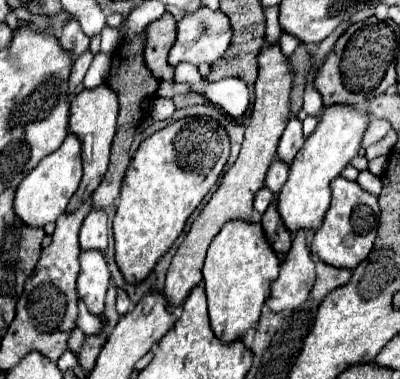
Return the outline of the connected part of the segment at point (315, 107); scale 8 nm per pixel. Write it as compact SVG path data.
M308 84L306 90L304 90L304 110L310 116L318 116L322 112L322 108L324 108L324 104L322 104L320 92L312 84Z

